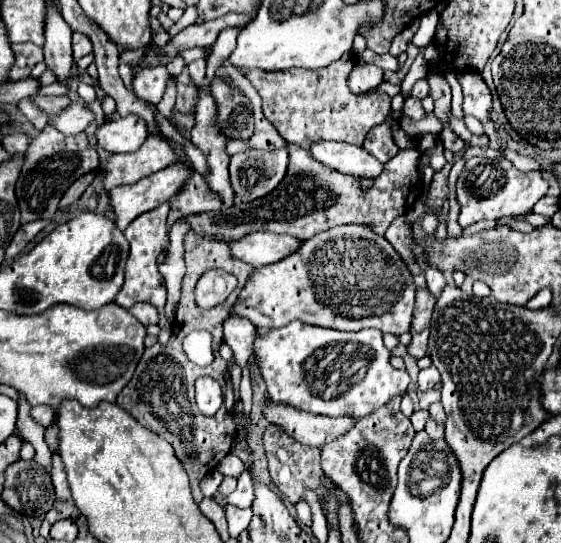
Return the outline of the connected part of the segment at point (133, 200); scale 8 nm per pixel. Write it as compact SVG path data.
M172 164L156 174L150 174L148 178L142 178L140 182L132 186L118 186L108 192L112 212L116 214L116 226L120 230L126 230L126 226L138 218L140 214L154 210L162 202L172 200L188 180L190 170L186 166Z

